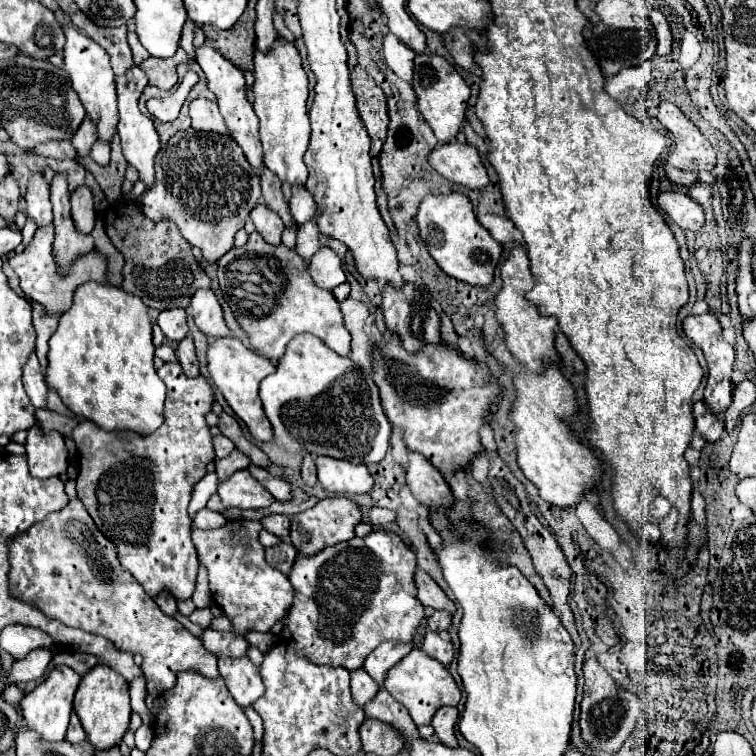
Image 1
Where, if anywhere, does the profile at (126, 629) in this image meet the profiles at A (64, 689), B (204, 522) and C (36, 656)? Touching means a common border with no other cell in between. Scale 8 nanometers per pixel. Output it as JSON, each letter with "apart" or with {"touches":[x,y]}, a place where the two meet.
{"A":"apart","B":"apart","C":"apart"}

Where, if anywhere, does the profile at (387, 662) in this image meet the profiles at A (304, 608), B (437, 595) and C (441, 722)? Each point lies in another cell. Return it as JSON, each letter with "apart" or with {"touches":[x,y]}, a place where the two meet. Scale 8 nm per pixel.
{"A":{"touches":[379,646]},"B":"apart","C":"apart"}

